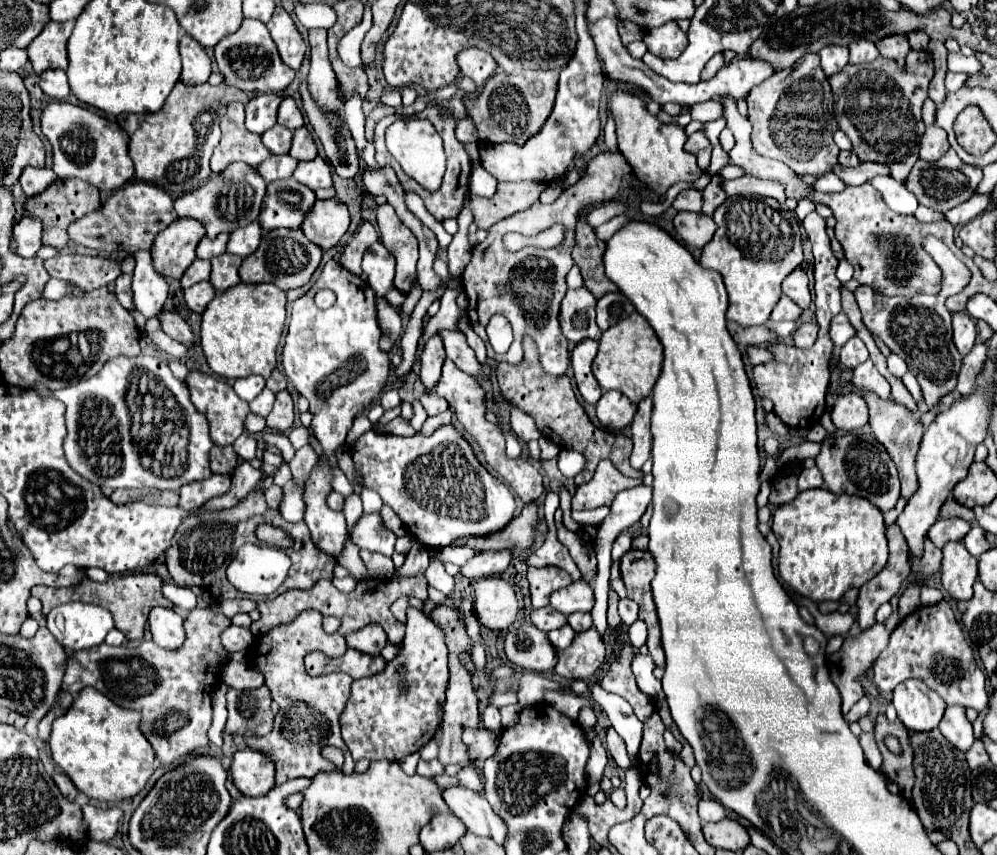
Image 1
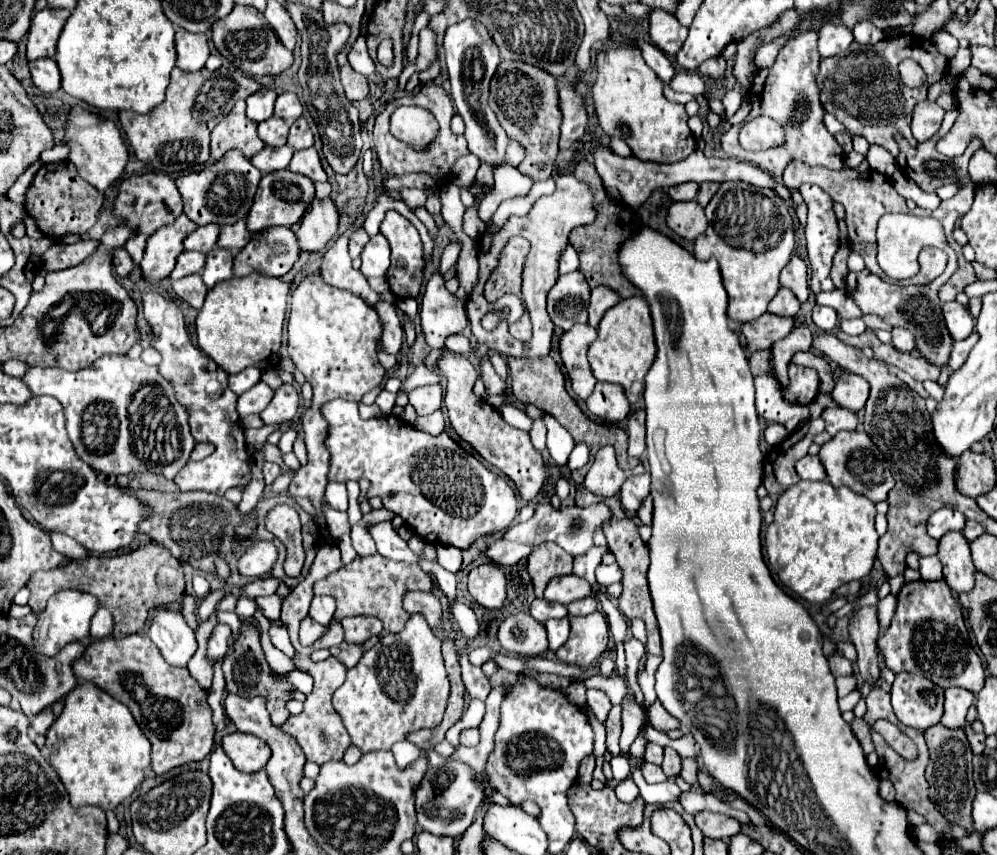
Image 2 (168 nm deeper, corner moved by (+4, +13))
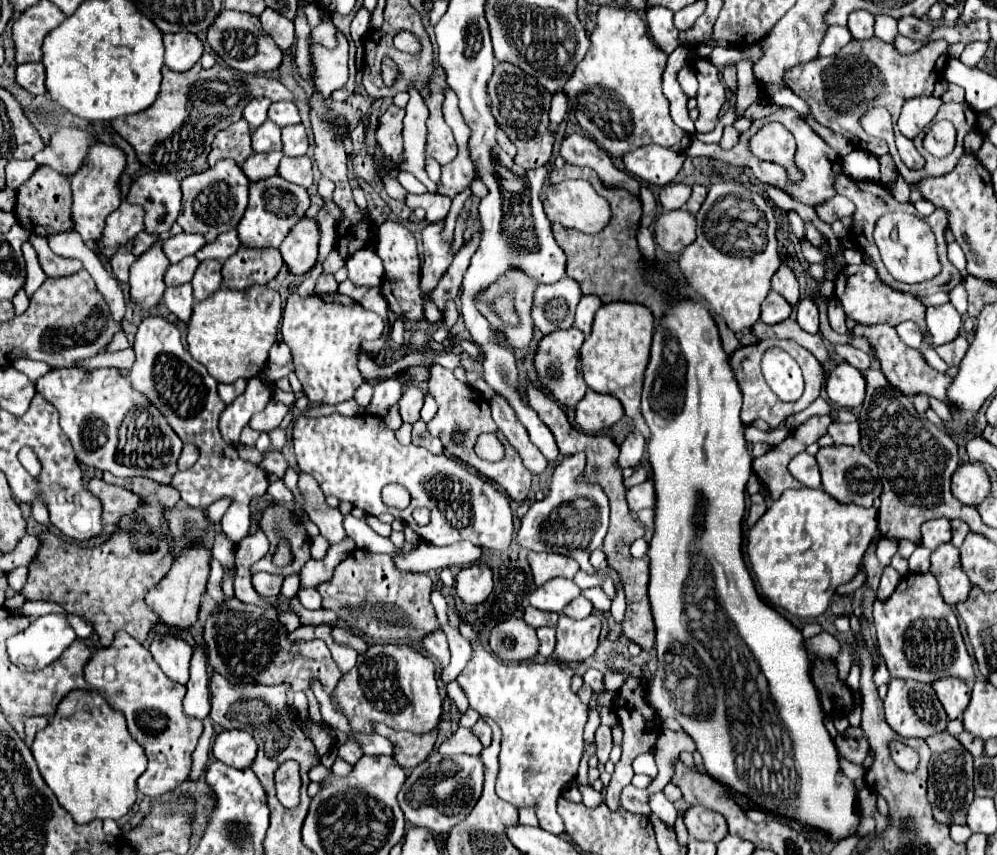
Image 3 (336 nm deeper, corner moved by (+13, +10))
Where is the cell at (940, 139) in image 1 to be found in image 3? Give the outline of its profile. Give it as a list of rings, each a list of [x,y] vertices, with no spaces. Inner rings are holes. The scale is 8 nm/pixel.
[[[914,97],[904,103],[900,119],[898,119],[898,129],[904,137],[914,139],[924,127],[928,127],[942,105],[942,99],[936,97]]]

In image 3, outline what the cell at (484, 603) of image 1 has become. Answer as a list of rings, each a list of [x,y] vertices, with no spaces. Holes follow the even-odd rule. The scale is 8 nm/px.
[[[478,563],[462,569],[456,575],[456,591],[458,597],[468,605],[480,605],[492,593],[492,571],[488,565]]]

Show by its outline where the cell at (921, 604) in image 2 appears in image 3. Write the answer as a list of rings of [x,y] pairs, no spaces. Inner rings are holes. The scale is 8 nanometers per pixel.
[[[908,573],[886,601],[874,601],[874,627],[892,677],[920,683],[934,683],[942,677],[974,681],[972,659],[964,647],[958,619],[952,607],[944,603],[932,573]]]

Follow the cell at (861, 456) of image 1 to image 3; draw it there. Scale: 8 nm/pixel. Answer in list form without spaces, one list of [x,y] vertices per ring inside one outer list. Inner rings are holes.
[[[830,445],[822,447],[816,453],[816,461],[820,465],[822,473],[822,489],[838,499],[840,503],[854,503],[862,507],[870,507],[872,501],[882,493],[882,481],[878,475],[878,467],[860,447],[848,447],[848,445]]]

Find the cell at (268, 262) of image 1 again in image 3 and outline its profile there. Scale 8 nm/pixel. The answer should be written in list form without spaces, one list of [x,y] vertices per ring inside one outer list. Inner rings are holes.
[[[240,247],[236,255],[224,261],[222,267],[222,285],[228,289],[246,289],[254,283],[266,285],[270,279],[278,275],[284,261],[278,249],[250,249]]]

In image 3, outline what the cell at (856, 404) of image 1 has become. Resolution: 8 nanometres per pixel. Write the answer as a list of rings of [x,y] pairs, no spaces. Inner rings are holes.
[[[850,363],[836,365],[828,373],[828,379],[826,379],[828,399],[836,407],[858,407],[864,401],[864,387],[866,383],[864,383],[862,373]]]

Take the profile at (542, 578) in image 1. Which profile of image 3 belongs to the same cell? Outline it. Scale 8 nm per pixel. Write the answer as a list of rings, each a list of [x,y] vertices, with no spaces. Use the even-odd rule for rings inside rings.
[[[528,553],[528,565],[538,587],[554,577],[572,579],[580,569],[574,559],[568,559],[558,553]]]

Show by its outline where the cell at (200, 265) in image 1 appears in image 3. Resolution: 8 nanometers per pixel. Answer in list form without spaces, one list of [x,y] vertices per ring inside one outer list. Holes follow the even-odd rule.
[[[184,257],[182,261],[170,265],[170,269],[164,275],[164,283],[166,285],[180,285],[180,283],[188,283],[194,275],[198,267],[198,259],[196,257]]]

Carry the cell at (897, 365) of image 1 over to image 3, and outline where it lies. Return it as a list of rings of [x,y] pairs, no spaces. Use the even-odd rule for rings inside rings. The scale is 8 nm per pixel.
[[[912,321],[900,323],[900,325],[896,327],[896,333],[900,335],[900,341],[906,343],[908,347],[912,347],[912,349],[918,349],[918,347],[922,345],[922,331],[920,331],[918,325],[912,323]]]

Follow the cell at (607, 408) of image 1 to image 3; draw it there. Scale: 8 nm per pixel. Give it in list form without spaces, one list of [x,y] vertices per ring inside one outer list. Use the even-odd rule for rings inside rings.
[[[588,389],[584,399],[576,405],[576,423],[586,433],[598,433],[602,429],[608,429],[616,421],[620,421],[622,415],[624,409],[620,407],[618,399],[612,399],[612,395],[600,395],[592,389]]]

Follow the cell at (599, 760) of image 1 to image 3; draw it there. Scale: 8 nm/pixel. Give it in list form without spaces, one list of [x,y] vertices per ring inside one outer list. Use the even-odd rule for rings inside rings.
[[[580,787],[580,793],[582,793],[582,803],[586,803],[588,807],[590,805],[598,805],[602,801],[602,795],[598,791],[594,791],[592,787]]]

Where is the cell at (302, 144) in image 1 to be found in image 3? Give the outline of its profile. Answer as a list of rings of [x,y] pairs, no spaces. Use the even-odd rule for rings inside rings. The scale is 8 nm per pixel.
[[[288,125],[282,129],[282,143],[284,143],[284,155],[298,157],[306,155],[308,151],[308,137],[304,131],[304,125]]]

